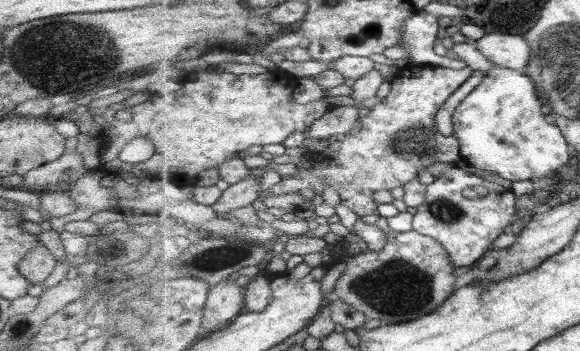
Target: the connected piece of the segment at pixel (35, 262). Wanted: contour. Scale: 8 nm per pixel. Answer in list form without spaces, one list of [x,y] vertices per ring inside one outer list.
[[[40,244],[21,259],[18,270],[32,286],[44,282],[53,273],[57,262],[47,247]]]

